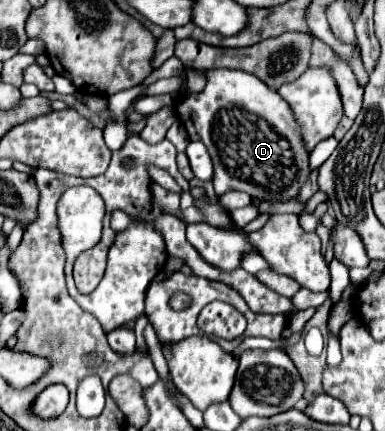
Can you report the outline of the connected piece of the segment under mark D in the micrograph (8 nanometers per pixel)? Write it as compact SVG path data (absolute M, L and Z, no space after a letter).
M208 69L200 71L206 77L206 87L200 93L186 93L176 105L178 119L186 125L188 137L192 141L200 139L214 163L214 189L216 193L226 191L246 191L250 197L266 197L268 201L292 199L300 187L306 183L308 153L300 147L300 135L296 135L296 123L292 123L292 111L278 91L264 85L256 75L244 73L240 69Z

